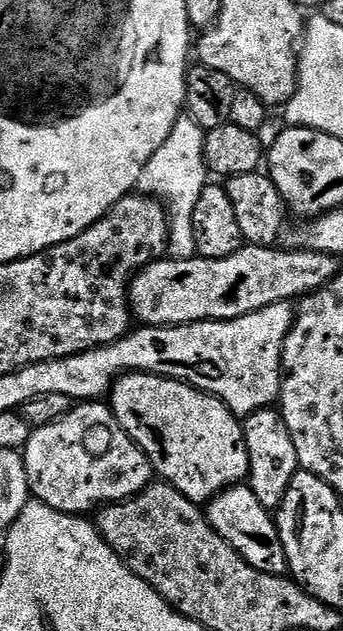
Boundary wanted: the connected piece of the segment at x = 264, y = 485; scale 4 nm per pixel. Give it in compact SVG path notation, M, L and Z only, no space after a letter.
M278 409L258 410L255 414L246 415L243 422L243 435L249 452L249 485L253 496L261 500L266 510L275 512L285 500L285 492L289 492L289 484L301 467L297 448L293 448L293 436L289 436L289 428L285 428L285 420Z

